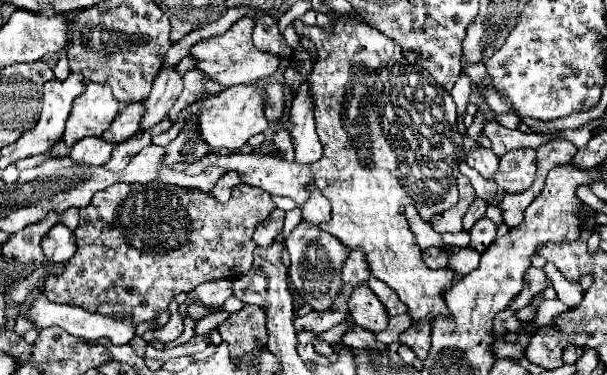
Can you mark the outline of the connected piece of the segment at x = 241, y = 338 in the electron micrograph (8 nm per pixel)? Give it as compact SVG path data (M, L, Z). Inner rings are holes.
M245 305L241 311L231 313L219 327L223 341L231 347L231 357L239 357L257 345L265 345L265 313L257 305Z

